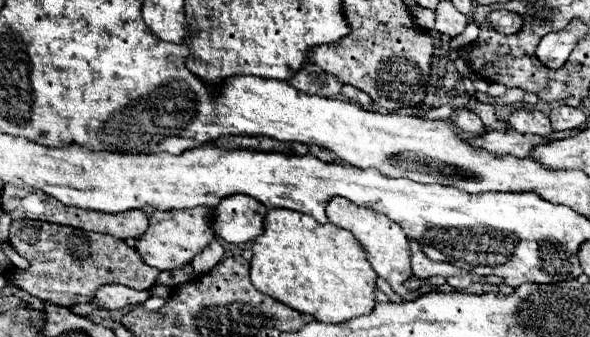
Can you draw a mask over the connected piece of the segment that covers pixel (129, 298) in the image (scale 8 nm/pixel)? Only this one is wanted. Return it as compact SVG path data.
M105 284L101 286L95 296L91 298L91 304L101 310L123 310L133 304L141 304L149 298L147 290L133 290L119 284Z

